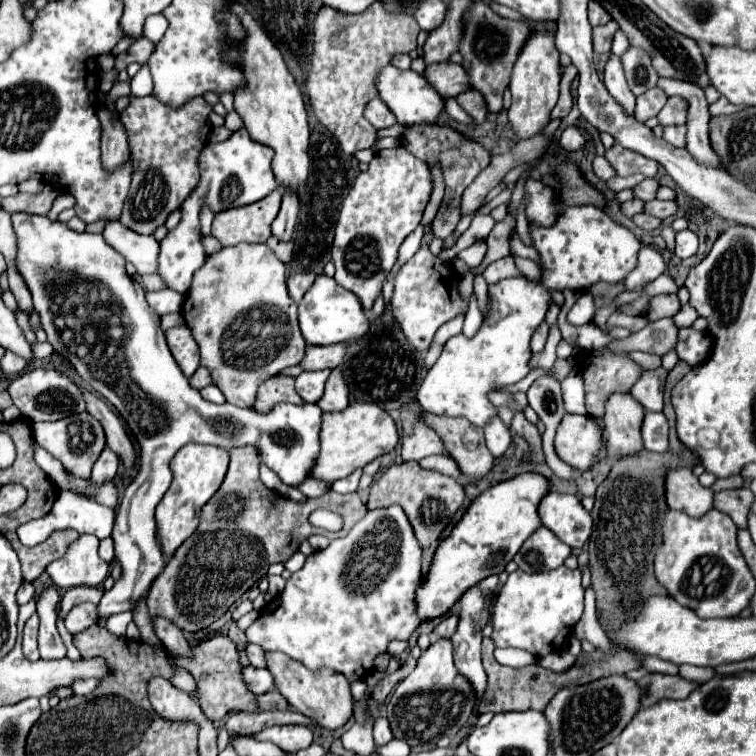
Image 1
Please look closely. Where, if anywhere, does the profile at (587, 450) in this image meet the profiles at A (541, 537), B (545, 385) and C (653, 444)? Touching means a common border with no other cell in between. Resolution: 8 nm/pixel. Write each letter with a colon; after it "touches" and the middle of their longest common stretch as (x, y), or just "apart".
A: apart
B: touches (558, 425)
C: apart

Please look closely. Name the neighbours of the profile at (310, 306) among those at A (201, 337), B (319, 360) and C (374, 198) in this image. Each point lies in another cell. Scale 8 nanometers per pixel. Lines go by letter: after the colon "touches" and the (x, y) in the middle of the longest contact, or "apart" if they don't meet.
A: touches (299, 326)
B: touches (327, 344)
C: touches (350, 292)

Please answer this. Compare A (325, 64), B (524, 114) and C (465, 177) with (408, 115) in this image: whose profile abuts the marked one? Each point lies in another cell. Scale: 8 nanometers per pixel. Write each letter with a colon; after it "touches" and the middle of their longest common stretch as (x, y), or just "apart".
A: touches (373, 78)
B: apart
C: touches (421, 123)

